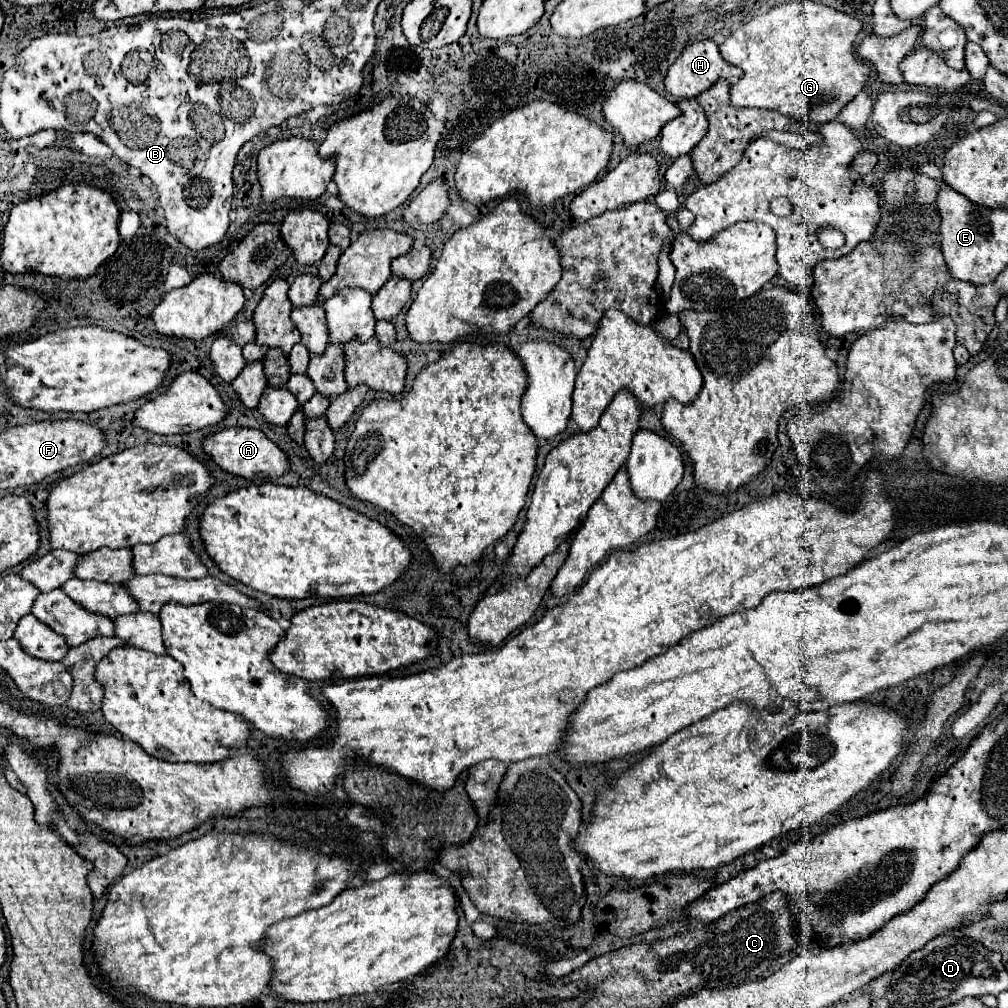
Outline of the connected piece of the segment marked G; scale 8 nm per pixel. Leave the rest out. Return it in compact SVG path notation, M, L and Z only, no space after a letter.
M814 1L776 5L766 15L758 15L746 21L720 45L722 57L732 65L742 67L744 71L744 77L732 87L732 105L772 109L792 119L804 119L818 125L834 121L844 105L850 103L864 89L872 73L872 65L868 65L868 61L860 61L854 53L854 39L860 31L860 19Z

